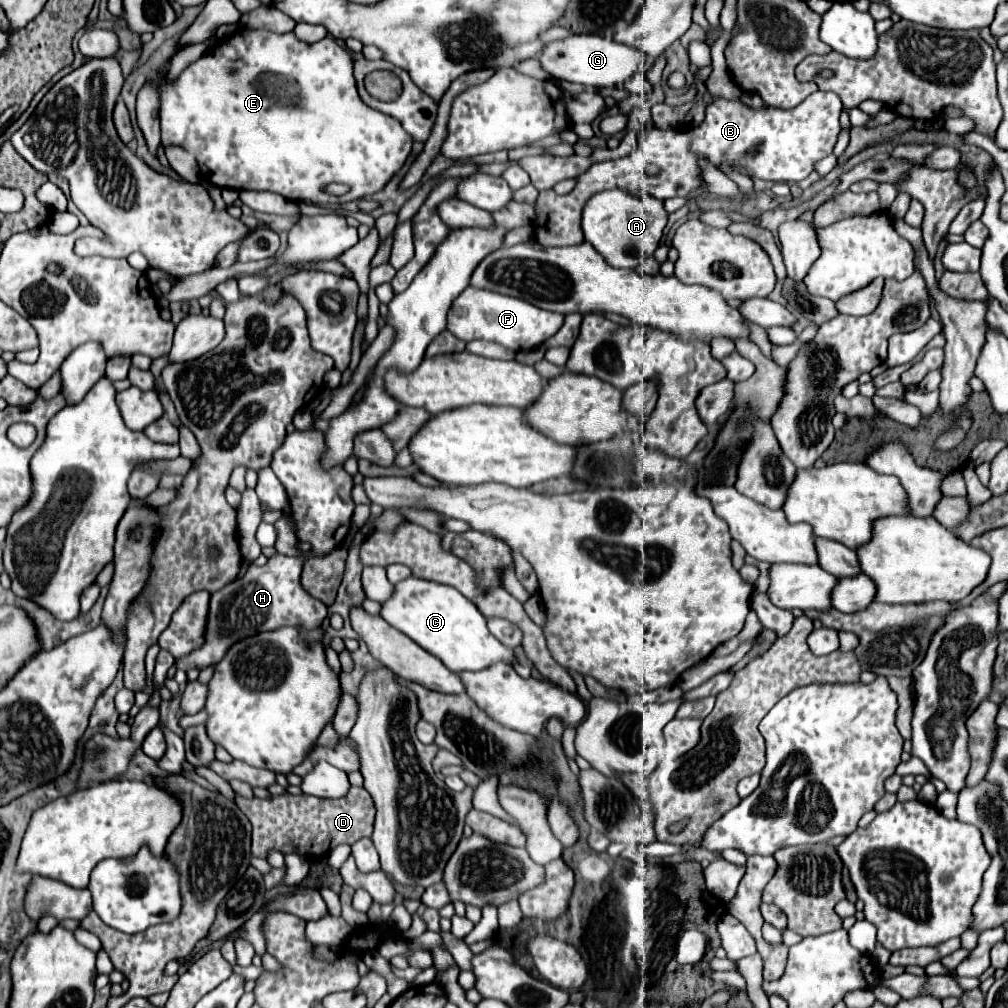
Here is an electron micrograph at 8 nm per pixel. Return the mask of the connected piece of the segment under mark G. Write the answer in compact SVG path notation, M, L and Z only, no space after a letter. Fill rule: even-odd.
M575 34L565 40L547 44L547 48L543 48L543 52L539 54L539 62L557 80L589 84L595 88L615 88L615 86L629 82L631 76L637 76L641 72L649 72L655 64L655 58L643 54L637 48L631 48L627 44L619 44L619 42L603 38L603 36Z

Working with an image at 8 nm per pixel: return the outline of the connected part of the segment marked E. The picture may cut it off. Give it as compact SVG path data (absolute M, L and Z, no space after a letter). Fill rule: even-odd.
M241 26L239 32L189 64L175 80L169 80L167 74L159 80L161 144L191 152L197 158L201 178L219 188L267 190L293 202L321 206L343 204L379 192L405 164L413 146L395 118L363 104L353 78L353 60L331 36L307 44L293 32L275 34ZM331 182L349 186L349 192L343 196L325 194L323 186Z

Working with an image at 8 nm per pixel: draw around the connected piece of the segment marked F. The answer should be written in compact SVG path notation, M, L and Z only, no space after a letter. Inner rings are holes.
M467 286L451 304L447 330L463 342L491 340L509 350L529 350L551 338L563 324L563 316L555 312L543 312L521 298L505 296L491 290Z

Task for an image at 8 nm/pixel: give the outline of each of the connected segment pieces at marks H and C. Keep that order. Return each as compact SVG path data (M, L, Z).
M275 554L269 558L265 566L251 564L243 578L233 580L225 588L211 594L209 602L209 614L205 624L205 642L201 648L181 656L175 660L177 670L193 670L193 668L207 668L223 660L223 656L229 652L233 644L237 644L243 638L255 636L259 632L277 630L283 626L295 626L295 624L321 624L327 616L327 606L321 600L315 600L309 596L301 582L301 566L303 558L289 558Z
M411 576L411 580L403 580L403 584L395 586L395 596L387 600L381 608L381 616L399 632L407 634L427 652L435 654L449 670L453 672L477 672L485 670L491 664L505 662L511 666L521 678L531 676L531 668L517 662L513 648L501 644L487 628L485 616L467 600L459 590L427 580L419 580Z

